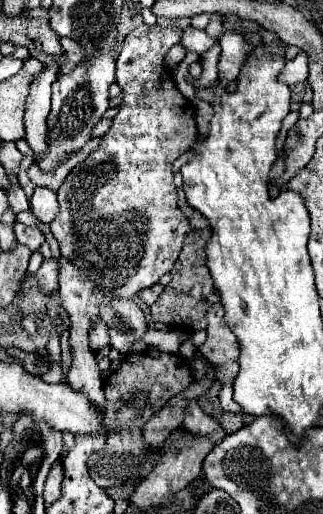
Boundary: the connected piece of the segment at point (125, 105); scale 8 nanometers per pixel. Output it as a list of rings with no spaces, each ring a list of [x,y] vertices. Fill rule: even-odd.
[[[140,24],[140,26],[136,26],[136,28],[124,38],[124,42],[122,42],[122,52],[120,52],[118,62],[116,62],[116,84],[118,84],[120,90],[122,90],[120,110],[118,110],[118,114],[112,118],[112,126],[110,126],[110,130],[102,136],[100,146],[98,146],[82,164],[78,164],[78,166],[68,174],[68,178],[64,180],[64,184],[60,186],[60,190],[58,190],[60,212],[56,214],[54,222],[50,224],[50,230],[52,230],[54,238],[58,240],[60,252],[62,252],[62,258],[60,258],[60,262],[58,262],[58,264],[60,264],[60,290],[58,290],[58,294],[60,294],[60,302],[62,302],[62,306],[64,306],[64,310],[66,310],[68,316],[70,316],[70,346],[72,346],[70,386],[72,386],[74,390],[80,390],[82,394],[86,394],[88,402],[92,402],[92,406],[94,406],[96,412],[104,410],[104,406],[106,406],[104,390],[102,390],[102,380],[100,380],[100,370],[98,370],[98,366],[96,366],[94,352],[92,352],[90,346],[88,346],[88,330],[92,328],[94,322],[98,322],[98,306],[100,306],[104,300],[108,300],[108,298],[132,298],[136,292],[154,286],[164,274],[168,274],[168,272],[172,270],[172,266],[174,266],[174,262],[176,262],[176,258],[178,258],[178,252],[180,252],[180,248],[182,248],[184,236],[186,236],[186,232],[192,230],[190,224],[188,224],[188,220],[186,220],[186,216],[184,216],[182,210],[178,208],[178,202],[176,202],[176,186],[174,186],[174,182],[172,182],[172,180],[174,180],[174,174],[172,174],[172,170],[170,170],[170,164],[172,164],[180,154],[184,154],[184,152],[188,152],[188,150],[192,148],[192,144],[194,144],[196,138],[198,138],[198,130],[196,130],[196,122],[194,122],[194,108],[192,108],[192,104],[190,104],[188,100],[182,98],[182,94],[178,92],[174,80],[170,78],[172,72],[164,66],[164,56],[166,56],[166,52],[168,52],[174,44],[178,44],[178,42],[182,40],[182,34],[184,34],[184,30],[178,28],[178,26],[158,26],[158,24],[148,26],[148,24]]]

